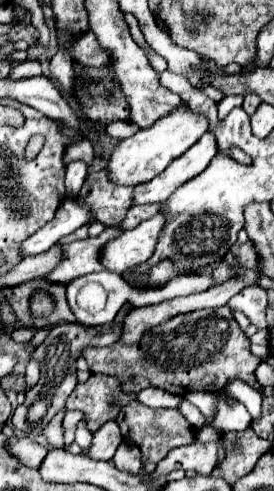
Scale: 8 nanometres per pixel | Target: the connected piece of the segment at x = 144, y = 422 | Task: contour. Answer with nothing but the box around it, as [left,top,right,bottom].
[119,400,195,464]

